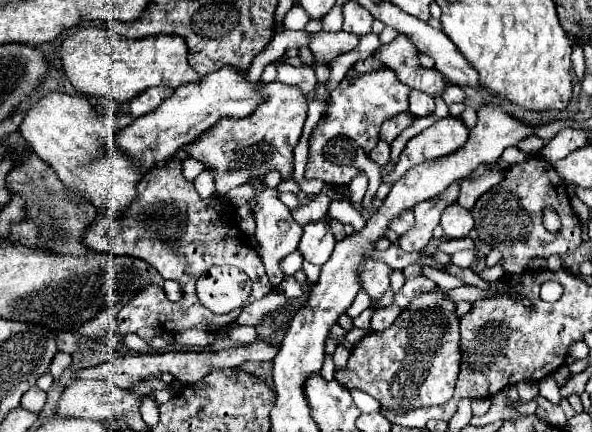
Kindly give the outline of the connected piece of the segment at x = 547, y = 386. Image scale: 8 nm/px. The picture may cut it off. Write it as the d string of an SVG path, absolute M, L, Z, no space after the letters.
M547 376L542 379L539 383L539 394L554 404L559 404L561 399L560 388L552 378Z

